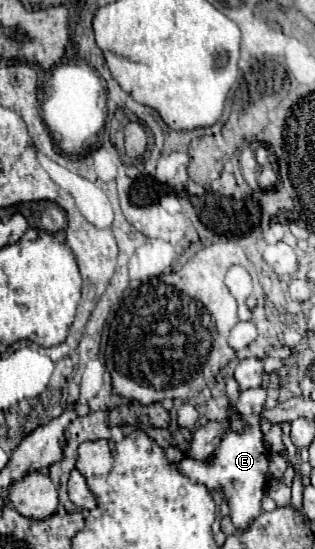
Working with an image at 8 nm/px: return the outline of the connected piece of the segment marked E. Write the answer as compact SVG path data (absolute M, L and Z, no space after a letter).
M254 388L254 390L244 390L240 392L240 398L236 402L236 410L238 416L242 420L244 430L236 432L236 430L226 430L220 438L220 444L216 446L210 462L204 460L180 460L174 462L174 466L184 472L184 476L188 476L192 482L204 484L208 488L210 494L214 492L222 492L224 500L230 506L230 518L236 530L244 532L244 528L250 528L252 520L256 520L256 516L262 514L262 500L268 492L268 480L270 480L270 472L268 472L268 450L264 448L264 436L260 430L260 422L256 420L256 416L260 416L262 412L262 404L266 400L266 390L264 388Z

